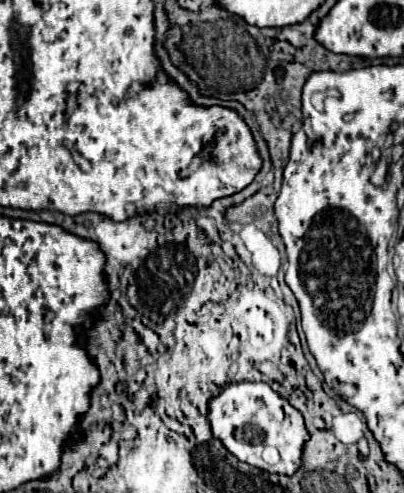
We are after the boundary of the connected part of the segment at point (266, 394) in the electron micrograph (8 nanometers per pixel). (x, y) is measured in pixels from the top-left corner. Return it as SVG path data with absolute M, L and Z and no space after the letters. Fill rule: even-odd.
M264 382L228 384L216 398L212 398L208 420L212 434L242 462L286 476L292 476L302 464L304 444L308 442L304 418L288 400Z

